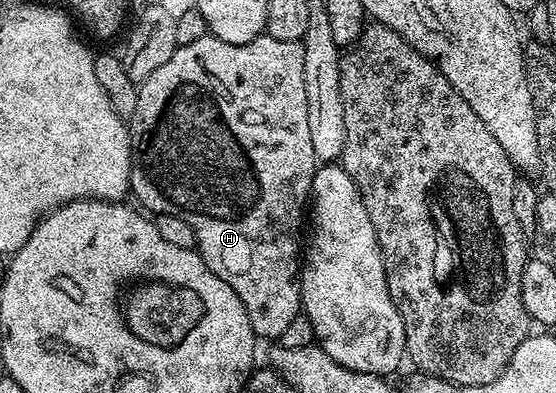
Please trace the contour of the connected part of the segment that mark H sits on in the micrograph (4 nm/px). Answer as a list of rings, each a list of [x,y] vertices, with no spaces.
[[[208,33],[204,37],[200,37],[200,41],[192,41],[192,45],[179,46],[172,53],[172,57],[168,57],[168,61],[164,61],[164,65],[160,65],[160,69],[156,69],[156,73],[152,73],[152,77],[145,79],[139,86],[136,113],[128,120],[128,130],[130,133],[130,191],[132,195],[135,195],[135,197],[143,203],[141,206],[145,208],[147,212],[154,211],[150,213],[153,213],[155,216],[171,215],[172,217],[180,217],[184,221],[188,221],[188,225],[192,225],[192,229],[194,230],[194,246],[199,257],[206,262],[208,269],[212,269],[212,273],[216,273],[216,277],[220,277],[220,281],[232,285],[236,297],[240,297],[240,301],[248,313],[255,336],[257,336],[259,340],[278,340],[280,333],[284,333],[285,327],[292,322],[292,317],[296,317],[302,311],[302,284],[300,282],[300,244],[304,239],[302,210],[304,210],[305,207],[307,210],[308,200],[310,199],[310,186],[314,180],[314,172],[316,170],[316,160],[312,153],[312,136],[308,134],[308,97],[304,93],[304,49],[302,48],[301,42],[280,41],[276,37],[263,33],[257,35],[252,41],[248,41],[244,45],[228,45],[228,41],[220,41],[216,36]]]

